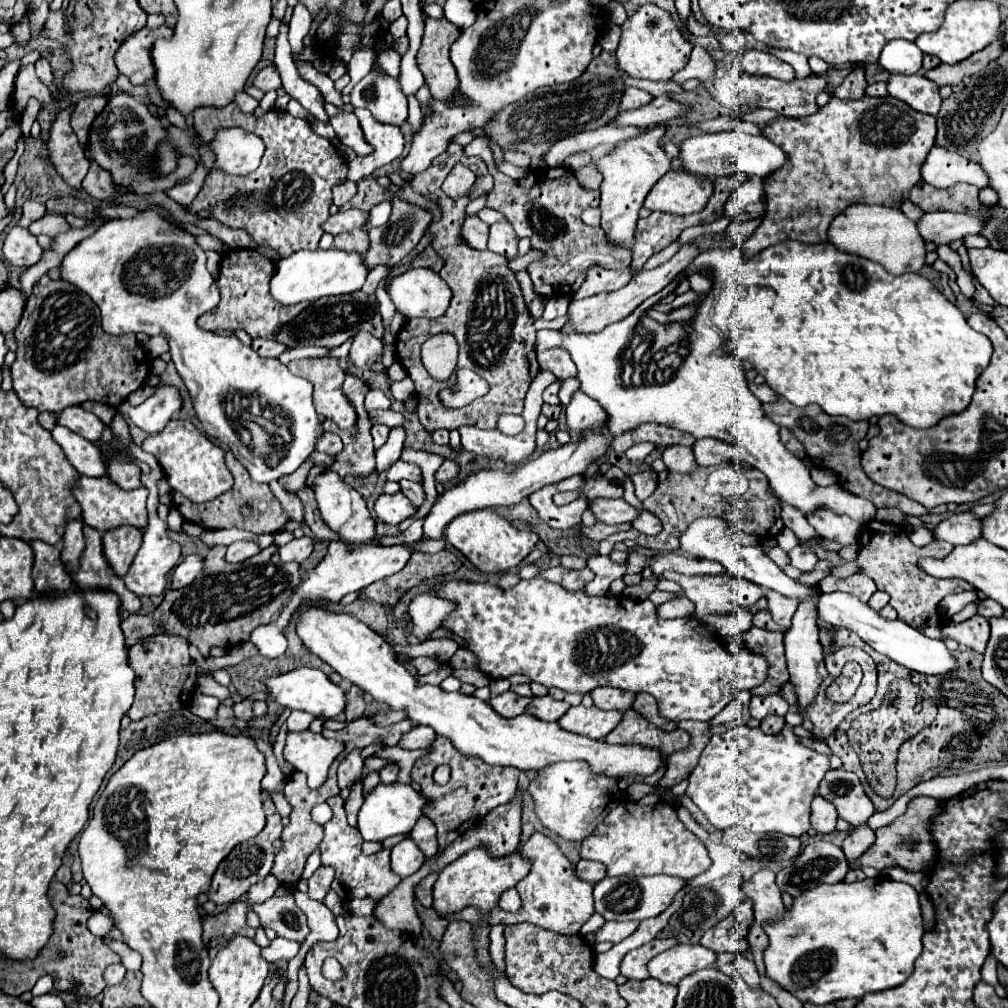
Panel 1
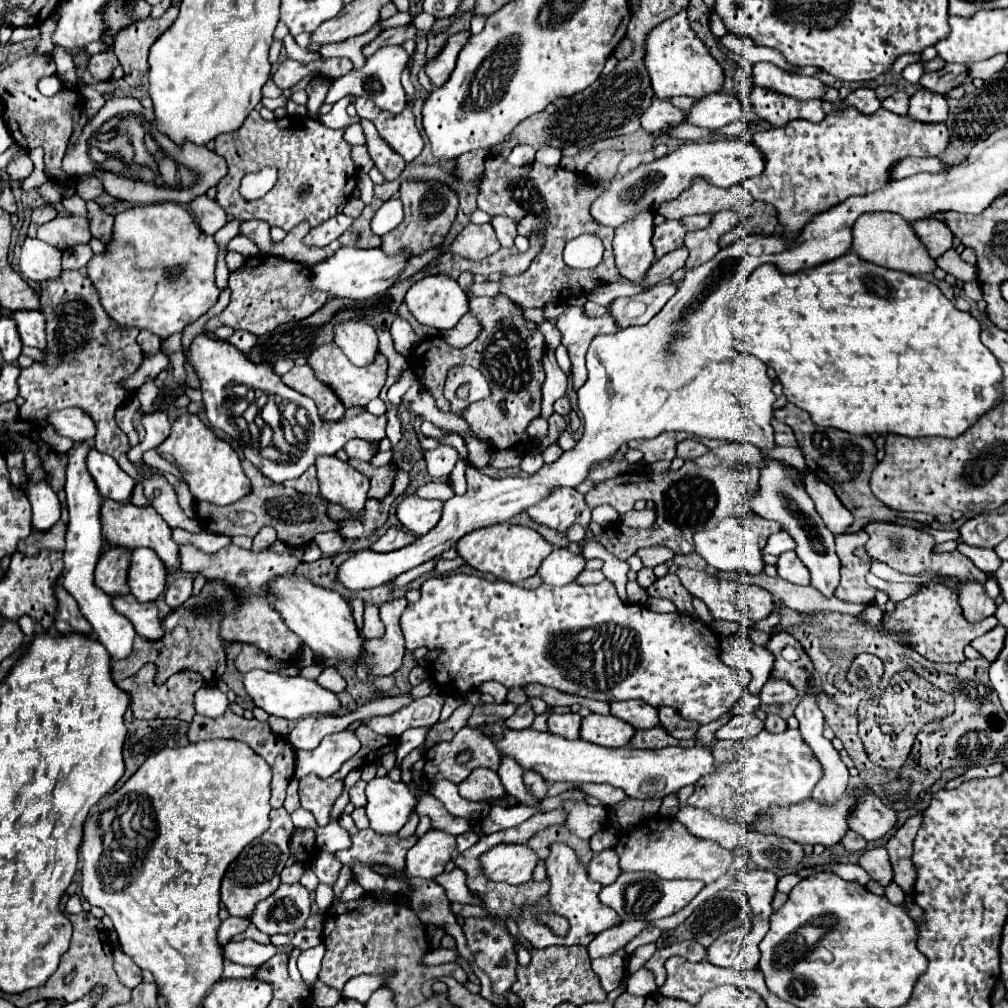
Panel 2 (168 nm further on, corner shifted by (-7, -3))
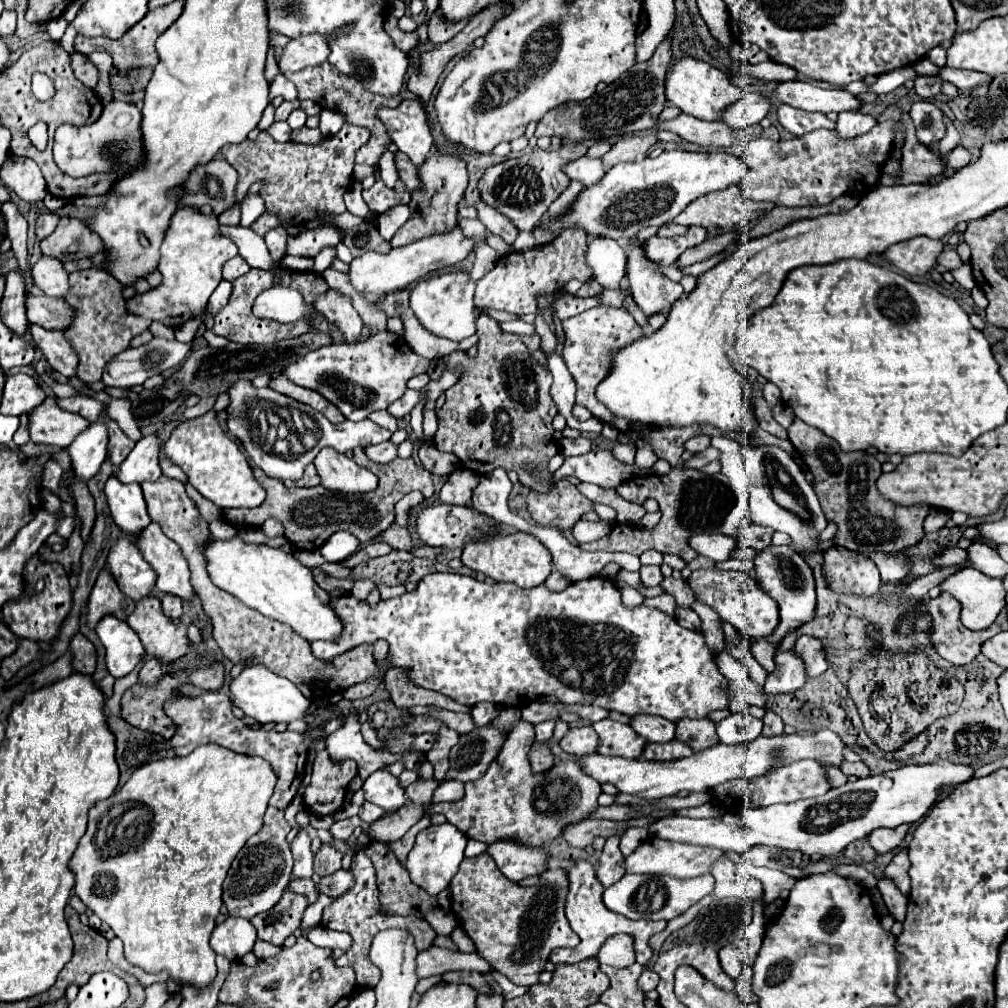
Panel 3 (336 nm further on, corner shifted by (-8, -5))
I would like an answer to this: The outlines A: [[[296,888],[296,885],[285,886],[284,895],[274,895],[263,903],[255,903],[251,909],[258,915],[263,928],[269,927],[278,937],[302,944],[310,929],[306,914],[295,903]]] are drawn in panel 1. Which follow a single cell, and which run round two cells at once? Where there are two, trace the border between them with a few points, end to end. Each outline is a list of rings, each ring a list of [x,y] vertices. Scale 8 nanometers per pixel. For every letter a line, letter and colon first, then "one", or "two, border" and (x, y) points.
A: one

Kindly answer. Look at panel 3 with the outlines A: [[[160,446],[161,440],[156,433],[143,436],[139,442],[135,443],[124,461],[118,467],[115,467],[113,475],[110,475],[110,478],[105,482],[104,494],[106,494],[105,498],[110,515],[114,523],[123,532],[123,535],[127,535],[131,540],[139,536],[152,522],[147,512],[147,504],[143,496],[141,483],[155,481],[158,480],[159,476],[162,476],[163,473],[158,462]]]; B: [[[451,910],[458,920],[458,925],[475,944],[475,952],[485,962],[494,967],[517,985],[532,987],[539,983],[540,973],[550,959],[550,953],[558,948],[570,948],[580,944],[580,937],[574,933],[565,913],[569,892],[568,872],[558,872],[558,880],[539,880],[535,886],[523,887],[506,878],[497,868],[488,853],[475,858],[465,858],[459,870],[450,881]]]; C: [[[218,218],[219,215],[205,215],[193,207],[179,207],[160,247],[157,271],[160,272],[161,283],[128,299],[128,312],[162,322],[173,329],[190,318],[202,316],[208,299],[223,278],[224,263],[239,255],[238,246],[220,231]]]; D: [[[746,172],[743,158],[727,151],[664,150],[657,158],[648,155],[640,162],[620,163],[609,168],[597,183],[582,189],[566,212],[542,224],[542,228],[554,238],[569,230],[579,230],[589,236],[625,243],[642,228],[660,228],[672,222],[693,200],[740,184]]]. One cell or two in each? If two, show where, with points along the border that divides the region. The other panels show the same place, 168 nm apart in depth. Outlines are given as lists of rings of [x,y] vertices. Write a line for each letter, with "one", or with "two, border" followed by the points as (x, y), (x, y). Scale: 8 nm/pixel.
A: two, border (112, 475), (124, 484), (130, 482), (140, 484)
B: one
C: one
D: one

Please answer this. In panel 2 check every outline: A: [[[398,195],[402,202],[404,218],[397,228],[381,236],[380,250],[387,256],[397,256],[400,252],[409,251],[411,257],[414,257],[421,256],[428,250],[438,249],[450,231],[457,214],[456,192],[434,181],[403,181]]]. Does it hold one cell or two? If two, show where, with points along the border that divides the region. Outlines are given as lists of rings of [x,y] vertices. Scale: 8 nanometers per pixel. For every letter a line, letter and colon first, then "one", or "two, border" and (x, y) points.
A: one

